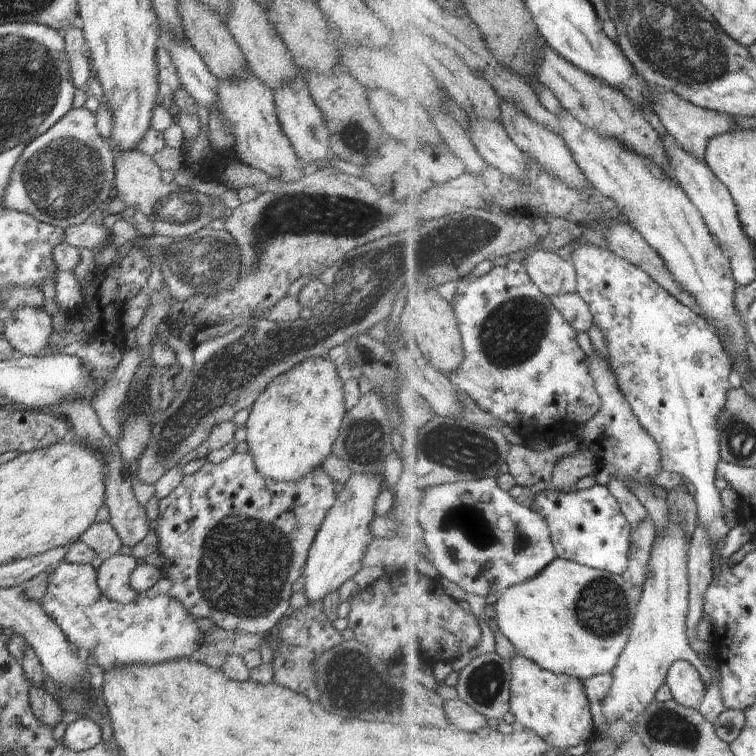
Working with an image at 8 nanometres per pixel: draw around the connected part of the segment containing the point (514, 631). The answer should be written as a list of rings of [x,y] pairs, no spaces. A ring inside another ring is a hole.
[[[559,557],[534,579],[516,584],[495,604],[497,622],[503,634],[524,656],[535,660],[542,668],[560,674],[574,675],[584,682],[594,676],[613,672],[630,642],[635,627],[643,591],[635,588],[628,576],[598,570]]]

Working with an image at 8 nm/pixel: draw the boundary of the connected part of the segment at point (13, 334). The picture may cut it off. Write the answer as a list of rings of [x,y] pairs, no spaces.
[[[20,306],[10,310],[10,318],[4,320],[3,336],[15,350],[28,357],[40,354],[48,346],[52,330],[51,316],[44,307]]]

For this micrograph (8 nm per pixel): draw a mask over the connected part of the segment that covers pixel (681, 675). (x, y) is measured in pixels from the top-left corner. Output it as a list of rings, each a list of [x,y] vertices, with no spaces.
[[[679,661],[671,668],[667,684],[671,687],[673,698],[682,706],[698,709],[708,686],[702,680],[700,670],[690,661]]]

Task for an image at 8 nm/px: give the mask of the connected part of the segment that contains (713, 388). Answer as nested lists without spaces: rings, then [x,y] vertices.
[[[579,244],[572,260],[578,268],[578,293],[590,305],[596,326],[600,326],[600,330],[606,334],[610,360],[621,389],[644,428],[660,445],[663,468],[670,473],[680,473],[687,482],[695,485],[699,520],[708,528],[708,534],[719,552],[718,544],[722,544],[731,530],[724,519],[721,491],[716,486],[718,468],[723,460],[719,420],[733,388],[730,376],[735,369],[723,340],[702,314],[678,300],[639,265],[618,256],[612,249]]]

